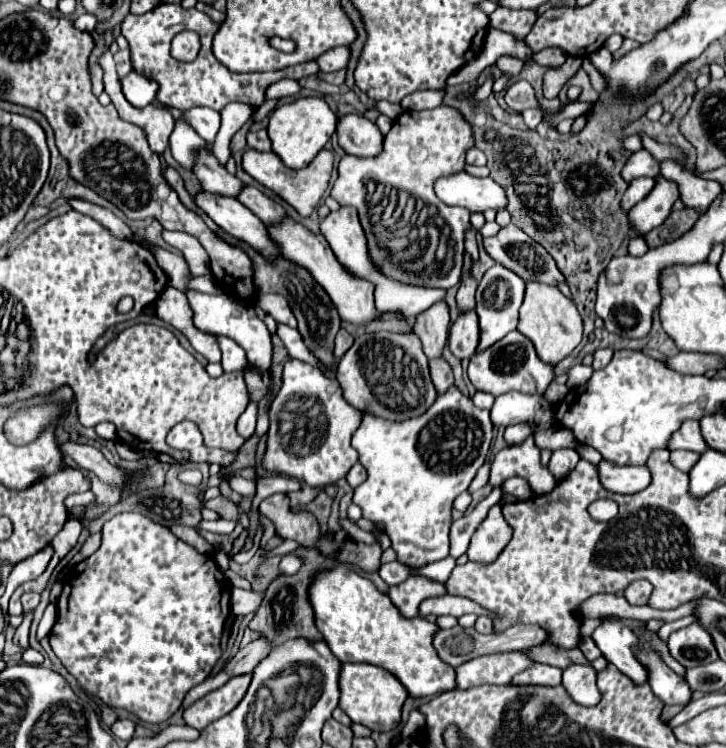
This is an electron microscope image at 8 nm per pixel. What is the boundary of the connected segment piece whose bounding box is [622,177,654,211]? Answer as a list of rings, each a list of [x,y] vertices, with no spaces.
[[[638,177],[638,179],[632,179],[624,197],[622,197],[622,205],[624,209],[628,211],[630,207],[634,207],[638,201],[642,201],[654,187],[654,179],[650,177]]]

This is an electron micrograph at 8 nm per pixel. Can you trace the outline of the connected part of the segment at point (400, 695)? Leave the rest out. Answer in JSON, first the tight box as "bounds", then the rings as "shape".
{"bounds":[340,663,408,731],"shape":[[[342,663],[340,693],[340,707],[354,723],[362,723],[372,731],[398,729],[398,723],[402,721],[402,707],[408,699],[408,691],[396,675],[368,663]]]}

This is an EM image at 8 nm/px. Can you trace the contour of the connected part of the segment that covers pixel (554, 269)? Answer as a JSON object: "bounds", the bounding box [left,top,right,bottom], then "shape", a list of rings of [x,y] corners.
{"bounds":[484,225,566,285],"shape":[[[506,225],[506,227],[502,227],[500,231],[498,231],[498,235],[494,235],[494,237],[486,237],[484,239],[484,249],[488,251],[488,255],[496,261],[496,263],[500,263],[500,265],[504,265],[506,269],[510,269],[510,271],[514,271],[516,275],[520,275],[524,281],[538,281],[538,283],[544,283],[544,285],[560,285],[560,283],[566,283],[566,279],[564,279],[564,275],[560,273],[560,269],[558,269],[558,265],[556,265],[556,261],[550,257],[550,253],[542,247],[542,245],[538,245],[536,241],[532,241],[520,227],[516,227],[516,225]]]}

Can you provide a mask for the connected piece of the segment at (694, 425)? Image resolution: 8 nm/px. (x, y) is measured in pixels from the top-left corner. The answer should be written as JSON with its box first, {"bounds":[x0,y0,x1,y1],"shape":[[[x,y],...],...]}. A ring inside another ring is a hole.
{"bounds":[668,421,708,453],"shape":[[[684,421],[684,425],[670,437],[668,449],[686,449],[694,453],[704,453],[708,451],[708,445],[700,433],[700,423],[698,421]]]}

